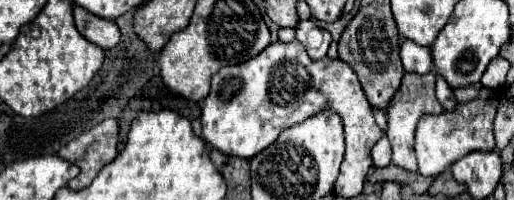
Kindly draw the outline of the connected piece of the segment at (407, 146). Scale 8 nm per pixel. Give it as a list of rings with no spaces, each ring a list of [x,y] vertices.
[[[428,72],[424,76],[418,74],[404,74],[402,78],[402,86],[398,90],[398,94],[394,96],[394,102],[390,104],[388,110],[388,140],[392,144],[392,164],[400,166],[408,172],[418,172],[416,166],[416,156],[414,156],[414,130],[416,124],[422,116],[426,114],[442,114],[442,106],[434,96],[434,74]]]

